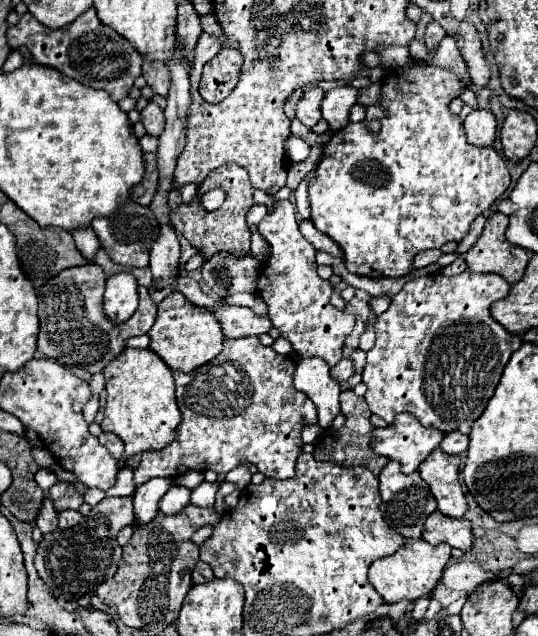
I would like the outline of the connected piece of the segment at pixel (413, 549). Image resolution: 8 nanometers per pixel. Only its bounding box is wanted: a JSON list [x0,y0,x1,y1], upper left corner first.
[368,538,452,604]

